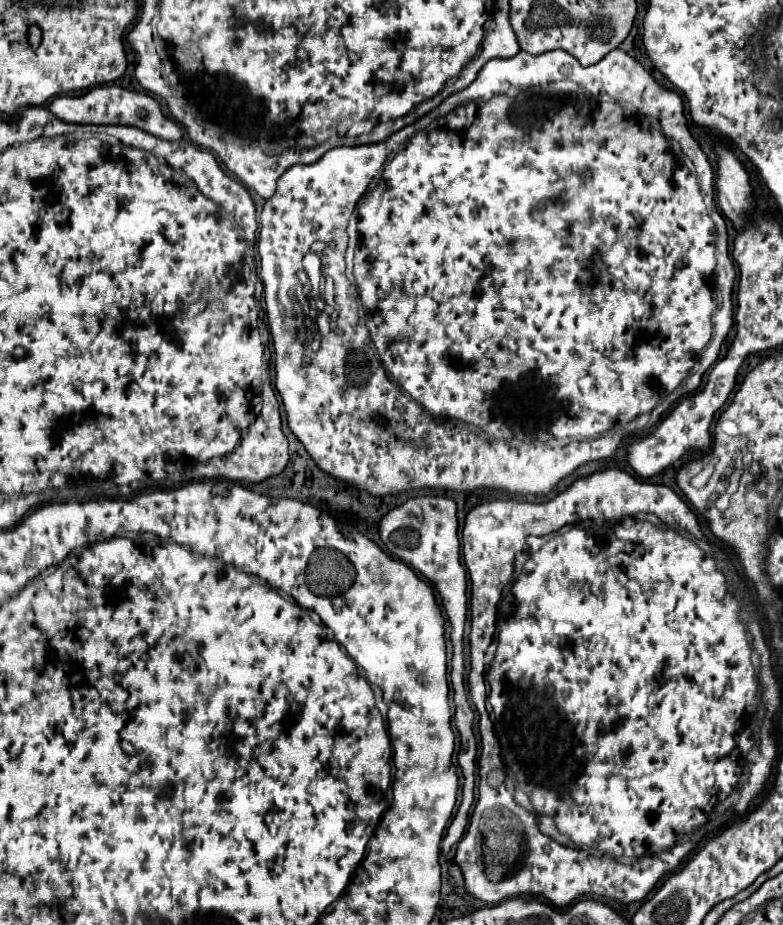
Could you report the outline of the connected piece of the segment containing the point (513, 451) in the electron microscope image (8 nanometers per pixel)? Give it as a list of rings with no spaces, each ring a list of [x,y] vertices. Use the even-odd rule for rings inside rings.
[[[617,48],[617,50],[611,50],[611,52],[609,52],[609,54],[607,54],[607,56],[605,56],[605,58],[603,58],[603,60],[599,60],[599,62],[597,62],[597,64],[593,64],[593,66],[587,66],[587,68],[585,68],[585,66],[581,66],[581,64],[579,64],[579,62],[577,62],[577,60],[575,60],[575,58],[573,58],[573,56],[571,56],[571,54],[569,54],[569,52],[565,52],[565,50],[553,50],[553,52],[543,52],[543,54],[539,54],[539,56],[533,56],[533,54],[529,54],[529,52],[519,52],[519,54],[517,54],[517,56],[513,56],[513,58],[505,58],[505,60],[489,60],[489,62],[487,62],[487,64],[485,64],[485,66],[483,66],[483,68],[481,68],[481,74],[477,74],[477,80],[475,80],[475,82],[473,82],[473,86],[469,86],[469,90],[461,90],[461,94],[453,94],[453,98],[447,98],[447,100],[445,100],[445,102],[443,102],[443,104],[441,104],[441,106],[439,106],[439,108],[435,108],[435,110],[433,110],[433,112],[429,112],[429,114],[427,114],[427,116],[423,116],[423,118],[421,118],[421,120],[417,120],[417,122],[415,122],[415,124],[411,124],[411,126],[405,126],[405,128],[403,128],[403,130],[399,130],[399,132],[395,132],[395,134],[391,134],[391,136],[389,136],[389,138],[387,138],[387,140],[383,140],[383,142],[375,142],[375,144],[363,144],[363,146],[353,146],[353,148],[337,148],[337,150],[329,150],[329,152],[325,152],[325,154],[323,154],[323,156],[321,156],[321,160],[317,160],[317,162],[315,162],[315,164],[313,164],[313,166],[293,166],[293,168],[289,168],[289,170],[287,170],[287,172],[285,172],[285,174],[283,174],[283,176],[281,176],[281,178],[279,178],[279,182],[277,182],[277,192],[275,192],[275,196],[273,196],[273,198],[269,198],[269,200],[267,200],[267,202],[265,202],[265,206],[263,206],[263,212],[261,212],[261,220],[259,220],[259,224],[261,224],[261,228],[259,228],[259,239],[258,239],[258,241],[257,241],[257,250],[259,250],[259,256],[261,256],[261,280],[263,280],[263,288],[265,288],[265,308],[267,308],[267,320],[269,320],[269,328],[271,328],[271,336],[273,336],[273,348],[275,348],[275,384],[277,384],[277,390],[279,390],[279,394],[281,394],[281,400],[283,400],[283,404],[285,404],[285,412],[287,412],[287,420],[289,420],[289,428],[291,428],[291,432],[293,432],[293,434],[295,434],[295,436],[297,436],[297,438],[299,438],[299,440],[301,440],[301,442],[303,442],[303,446],[305,446],[305,448],[307,448],[307,452],[309,452],[309,454],[311,454],[311,456],[313,456],[313,460],[315,460],[315,462],[317,462],[317,466],[319,466],[319,468],[321,468],[321,470],[325,470],[325,472],[327,472],[327,474],[331,474],[331,476],[335,476],[335,478],[339,478],[339,480],[343,480],[343,482],[349,482],[349,484],[353,484],[353,486],[359,486],[359,488],[365,488],[365,490],[367,490],[367,492],[371,492],[371,494],[375,494],[375,496],[385,496],[385,494],[393,494],[393,492],[401,492],[401,490],[409,490],[409,488],[443,488],[443,490],[465,490],[465,492],[473,492],[473,490],[477,490],[477,488],[489,488],[489,486],[491,486],[491,488],[503,488],[503,490],[509,490],[509,492],[521,492],[521,494],[547,494],[547,492],[549,492],[549,490],[551,490],[551,488],[553,488],[553,486],[555,486],[555,484],[557,484],[557,482],[559,482],[559,480],[561,480],[561,478],[563,478],[563,476],[567,476],[567,474],[571,474],[571,472],[573,472],[573,470],[577,470],[577,468],[579,468],[579,466],[581,466],[581,464],[585,464],[585,462],[591,462],[591,460],[601,460],[601,458],[607,458],[607,456],[611,456],[611,454],[613,454],[613,452],[615,452],[615,450],[617,450],[617,446],[619,446],[619,442],[622,442],[622,440],[623,440],[623,439],[624,439],[624,438],[625,438],[625,437],[627,437],[627,436],[629,436],[629,437],[637,437],[637,436],[640,436],[640,435],[641,435],[641,434],[642,434],[642,433],[643,433],[643,432],[644,432],[644,431],[645,431],[645,433],[646,433],[646,432],[648,432],[648,430],[649,430],[649,426],[653,426],[653,424],[655,424],[655,422],[657,422],[657,420],[659,420],[659,416],[661,416],[661,414],[665,414],[665,412],[667,412],[667,410],[669,410],[669,406],[671,406],[671,404],[673,404],[673,402],[675,402],[675,400],[677,400],[677,398],[679,398],[679,396],[683,396],[683,394],[689,394],[689,392],[693,392],[693,390],[697,390],[697,386],[699,386],[699,384],[701,384],[701,378],[703,378],[703,374],[705,374],[705,370],[707,370],[707,368],[709,368],[709,366],[711,366],[711,364],[713,364],[713,362],[715,362],[715,360],[717,360],[717,356],[719,356],[719,346],[721,346],[721,342],[723,342],[723,340],[725,340],[725,336],[727,336],[727,332],[729,332],[729,330],[731,330],[731,324],[733,324],[733,302],[731,302],[731,292],[733,292],[733,284],[735,284],[735,268],[733,268],[733,260],[731,260],[731,256],[729,256],[729,248],[727,248],[727,230],[725,230],[725,218],[723,218],[723,216],[721,216],[721,214],[719,214],[719,210],[717,210],[717,206],[715,206],[715,190],[713,190],[713,168],[711,168],[711,164],[709,164],[709,160],[707,160],[707,156],[705,156],[705,154],[703,154],[703,150],[701,150],[701,148],[699,148],[699,144],[697,144],[697,142],[695,142],[695,138],[693,138],[693,136],[691,136],[691,132],[689,132],[689,126],[687,126],[687,118],[685,118],[685,114],[683,114],[683,100],[681,100],[681,96],[679,96],[679,94],[677,94],[677,92],[671,92],[671,90],[667,90],[667,88],[665,88],[665,86],[661,86],[661,84],[659,84],[659,82],[657,82],[657,80],[655,80],[655,78],[653,78],[653,76],[651,76],[651,74],[649,74],[649,72],[647,72],[647,70],[645,70],[645,68],[643,68],[643,66],[641,66],[641,64],[639,64],[639,62],[637,62],[637,60],[635,60],[635,58],[631,58],[631,56],[629,56],[629,54],[625,54],[625,52],[623,52],[623,50],[619,50],[619,48]],[[537,87],[538,87],[538,94],[533,94],[533,92],[529,92],[529,91],[530,91],[530,90],[532,90],[532,89],[535,89],[535,88],[537,88]],[[369,182],[371,182],[371,190],[369,190],[369,192],[367,192],[367,196],[365,196],[365,198],[363,198],[363,200],[361,200],[361,206],[359,206],[359,214],[357,214],[357,230],[359,230],[359,246],[357,246],[357,252],[355,252],[355,268],[353,268],[353,270],[355,270],[355,278],[357,278],[357,288],[359,288],[359,298],[361,298],[361,304],[363,304],[363,308],[365,308],[365,314],[367,314],[367,316],[365,316],[365,318],[367,318],[367,326],[369,326],[369,332],[371,332],[371,340],[373,340],[373,344],[375,344],[375,346],[377,346],[377,352],[379,352],[379,356],[381,356],[381,360],[379,360],[379,358],[377,358],[377,352],[375,352],[375,350],[373,350],[373,346],[371,346],[371,342],[369,342],[369,338],[367,338],[367,340],[365,340],[365,342],[357,342],[357,338],[355,338],[355,336],[357,336],[357,324],[359,324],[359,298],[357,298],[357,288],[355,288],[355,286],[353,286],[353,284],[351,284],[351,282],[349,282],[349,280],[343,280],[343,278],[345,278],[345,276],[343,276],[343,272],[337,272],[337,282],[335,282],[335,304],[337,304],[337,306],[335,306],[335,312],[333,312],[333,316],[331,316],[331,318],[329,318],[329,324],[331,324],[331,332],[329,332],[329,336],[331,336],[331,338],[321,338],[321,336],[319,336],[319,334],[315,334],[315,332],[307,332],[307,326],[305,326],[305,324],[307,324],[307,322],[305,322],[305,320],[301,320],[301,318],[305,318],[305,310],[301,310],[301,302],[299,302],[299,300],[301,300],[301,295],[304,295],[304,294],[303,294],[303,291],[302,291],[302,286],[301,286],[301,285],[300,285],[300,283],[299,283],[299,281],[298,281],[298,279],[297,279],[297,272],[299,272],[299,270],[301,270],[301,260],[303,260],[303,256],[305,256],[305,254],[307,254],[307,252],[309,252],[309,248],[311,248],[311,244],[313,244],[313,242],[315,242],[315,240],[323,240],[323,242],[325,242],[325,252],[323,252],[323,254],[325,254],[325,258],[327,258],[327,262],[329,262],[329,270],[345,270],[345,250],[347,250],[347,222],[349,222],[349,216],[351,216],[351,214],[353,214],[353,210],[355,210],[355,204],[357,204],[357,202],[359,202],[359,198],[361,198],[361,196],[363,196],[363,192],[365,192],[365,190],[367,190],[367,186],[369,186]],[[533,270],[537,270],[537,294],[535,294],[535,292],[533,292]],[[299,340],[301,340],[301,342],[303,342],[303,344],[305,344],[305,354],[307,354],[307,356],[309,356],[309,358],[311,358],[311,360],[303,360],[303,352],[299,352],[299,350],[303,350],[303,346],[301,346],[301,342],[299,342]],[[381,362],[383,362],[383,366],[385,366],[385,368],[387,368],[387,370],[389,370],[389,374],[391,374],[391,378],[393,378],[393,380],[395,380],[395,382],[397,382],[397,384],[399,384],[399,386],[401,386],[401,388],[403,388],[403,390],[405,390],[405,392],[407,392],[407,394],[405,394],[405,392],[403,392],[403,390],[401,390],[401,388],[399,388],[399,386],[397,386],[397,384],[395,384],[395,382],[391,382],[391,380],[389,380],[389,376],[387,376],[387,372],[385,372],[385,368],[383,368],[383,366],[381,366]],[[515,420],[525,420],[525,422],[527,422],[527,420],[543,420],[543,424],[541,424],[541,428],[545,428],[545,430],[547,430],[547,428],[549,428],[549,430],[553,430],[553,434],[555,434],[555,438],[557,438],[557,442],[555,442],[555,440],[549,440],[549,442],[541,442],[541,440],[537,440],[537,438],[533,438],[533,440],[527,440],[527,438],[525,438],[525,436],[519,436],[519,434],[515,434]],[[635,422],[639,422],[639,425],[638,425],[638,426],[639,426],[639,431],[638,431],[638,432],[636,432],[636,427],[635,427],[635,429],[632,429],[632,430],[631,430],[631,429],[627,429],[627,428],[631,428],[631,426],[633,426],[633,424],[635,424]]]

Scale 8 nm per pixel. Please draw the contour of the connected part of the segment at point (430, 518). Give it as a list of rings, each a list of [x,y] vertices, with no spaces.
[[[419,496],[411,498],[401,506],[389,510],[379,524],[381,540],[387,546],[389,554],[409,568],[425,576],[441,594],[443,608],[451,622],[451,642],[453,642],[453,660],[451,660],[451,684],[453,684],[453,702],[455,702],[455,726],[461,734],[461,752],[459,752],[459,766],[463,772],[463,800],[461,806],[447,828],[447,834],[441,842],[441,852],[447,854],[451,846],[455,846],[467,826],[467,814],[473,804],[473,788],[475,788],[475,768],[477,768],[477,738],[473,734],[475,714],[469,704],[469,690],[463,678],[465,674],[465,620],[467,620],[467,576],[465,568],[459,562],[459,538],[457,538],[457,516],[455,516],[455,502],[447,496]]]

